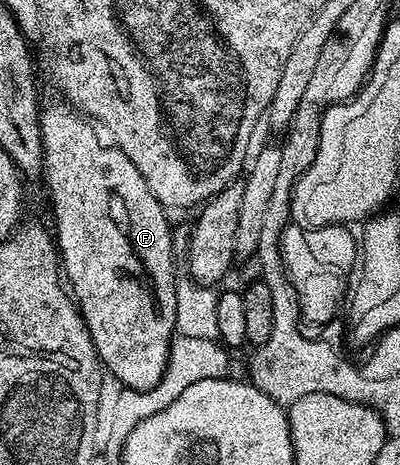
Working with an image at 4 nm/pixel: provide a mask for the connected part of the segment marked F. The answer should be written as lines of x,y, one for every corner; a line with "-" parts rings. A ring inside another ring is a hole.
58,101
40,109
39,127
43,137
43,174
55,209
53,237
59,248
61,270
106,373
110,377
112,374
120,387
148,390
161,380
177,334
175,246
171,243
168,211
153,196
145,176
137,172
137,164
118,146
106,146
99,139
100,131
74,106

